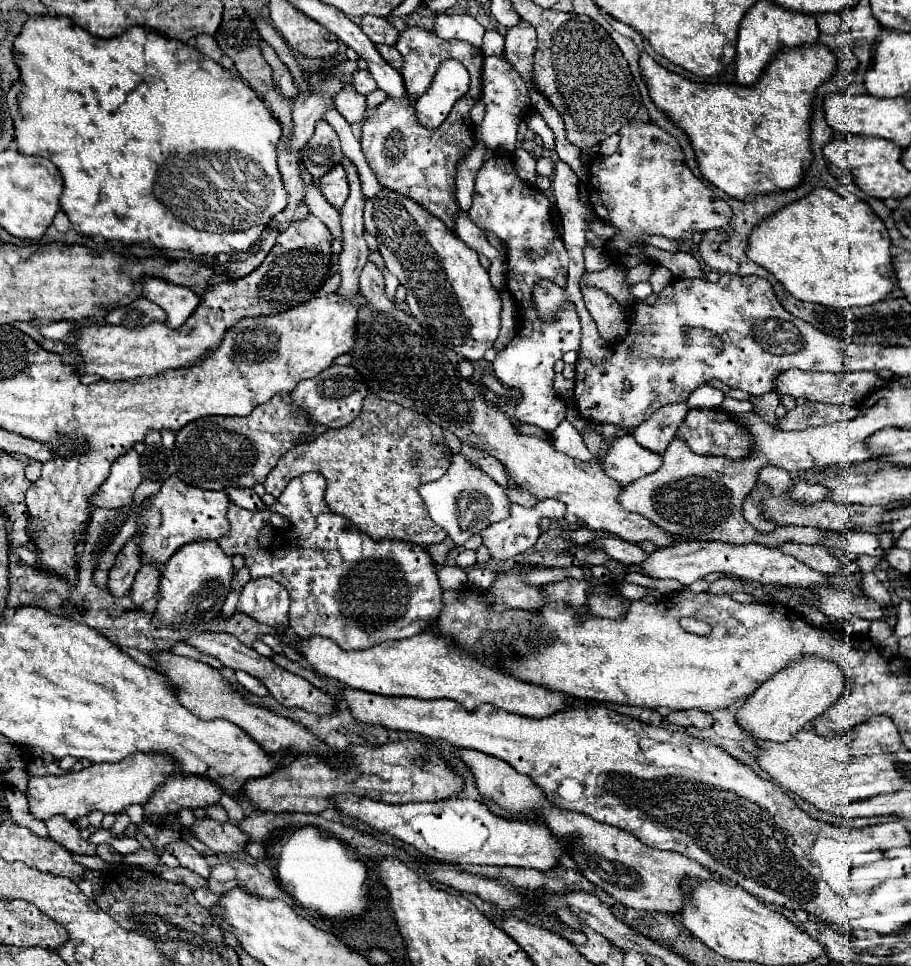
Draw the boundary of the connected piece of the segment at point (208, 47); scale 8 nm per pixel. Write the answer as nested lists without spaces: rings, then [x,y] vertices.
[[[199,34],[199,36],[197,36],[197,44],[195,44],[195,48],[197,48],[199,52],[203,52],[205,56],[209,56],[211,60],[219,62],[223,68],[233,70],[233,62],[231,62],[231,58],[227,58],[227,56],[219,50],[215,38],[211,38],[211,36],[207,36],[207,34]]]

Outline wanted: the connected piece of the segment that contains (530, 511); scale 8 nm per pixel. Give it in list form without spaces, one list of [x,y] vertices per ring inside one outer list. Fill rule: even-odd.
[[[543,500],[543,502],[537,502],[533,508],[521,508],[519,504],[511,504],[511,516],[507,520],[501,520],[501,522],[495,522],[491,526],[487,526],[483,532],[481,532],[481,538],[483,538],[483,544],[485,548],[489,550],[489,554],[493,556],[493,560],[507,560],[507,558],[513,558],[517,554],[523,554],[525,550],[529,550],[535,540],[539,538],[539,520],[547,516],[547,518],[555,518],[555,520],[561,520],[565,516],[565,504],[557,502],[557,500]]]

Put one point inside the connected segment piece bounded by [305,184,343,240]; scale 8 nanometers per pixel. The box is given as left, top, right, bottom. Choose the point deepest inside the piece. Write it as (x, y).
(314, 199)

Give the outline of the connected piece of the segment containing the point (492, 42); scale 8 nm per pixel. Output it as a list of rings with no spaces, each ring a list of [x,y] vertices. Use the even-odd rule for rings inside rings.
[[[489,30],[485,32],[485,38],[483,38],[483,54],[485,56],[503,56],[505,52],[505,40],[499,32],[495,30]]]

